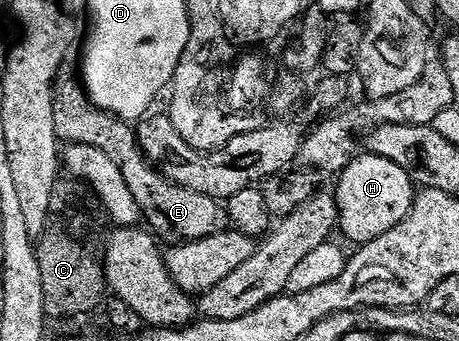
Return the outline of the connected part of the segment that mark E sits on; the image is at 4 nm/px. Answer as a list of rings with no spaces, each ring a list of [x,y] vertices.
[[[71,61],[64,62],[59,69],[59,76],[55,78],[53,121],[55,131],[64,144],[93,145],[93,149],[101,149],[101,153],[106,153],[110,159],[119,163],[121,177],[125,177],[125,183],[137,200],[140,216],[164,244],[167,242],[167,245],[175,245],[180,241],[192,243],[228,230],[226,206],[218,199],[205,197],[205,193],[193,193],[193,189],[170,183],[155,170],[143,158],[143,148],[139,145],[136,128],[130,122],[118,119],[91,103],[77,74],[76,64],[74,67]]]

